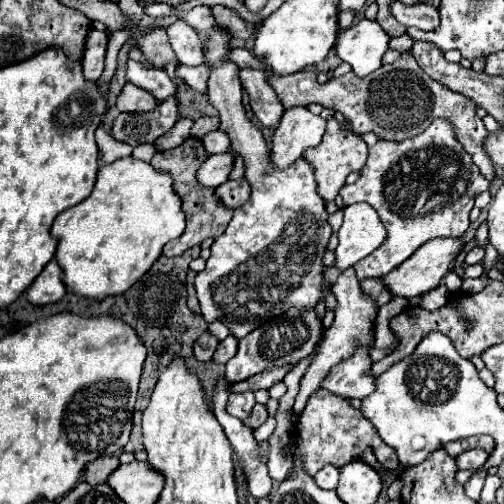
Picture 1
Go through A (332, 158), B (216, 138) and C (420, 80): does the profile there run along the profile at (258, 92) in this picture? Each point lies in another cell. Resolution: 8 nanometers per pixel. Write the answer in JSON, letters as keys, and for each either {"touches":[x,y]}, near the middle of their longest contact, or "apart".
{"A":"apart","B":"apart","C":{"touches":[275,92]}}

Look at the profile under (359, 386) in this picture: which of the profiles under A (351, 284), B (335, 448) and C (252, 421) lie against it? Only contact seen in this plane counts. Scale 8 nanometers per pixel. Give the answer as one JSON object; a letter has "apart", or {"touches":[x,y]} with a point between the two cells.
{"A":{"touches":[344,359]},"B":{"touches":[333,392]},"C":"apart"}

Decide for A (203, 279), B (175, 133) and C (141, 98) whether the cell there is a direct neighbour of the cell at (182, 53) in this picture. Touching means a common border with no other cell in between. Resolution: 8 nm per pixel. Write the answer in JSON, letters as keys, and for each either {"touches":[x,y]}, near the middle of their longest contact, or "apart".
{"A":{"touches":[198,32]},"B":"apart","C":"apart"}

